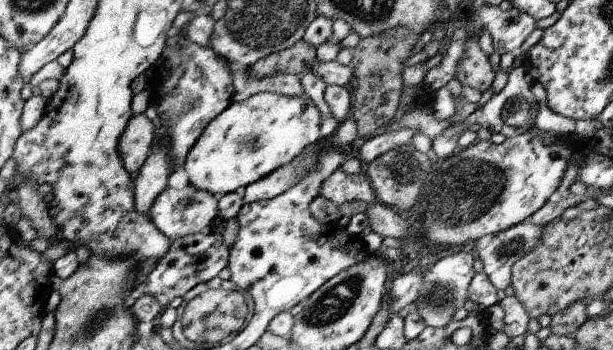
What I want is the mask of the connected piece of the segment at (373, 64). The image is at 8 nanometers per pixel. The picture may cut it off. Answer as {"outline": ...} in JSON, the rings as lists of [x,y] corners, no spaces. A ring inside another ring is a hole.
{"outline":[[[397,27],[379,36],[362,38],[352,49],[353,59],[349,66],[353,68],[358,89],[351,115],[355,118],[359,138],[367,140],[382,133],[388,123],[399,115],[403,95],[403,61],[413,55],[411,49],[418,39],[419,36],[411,36],[406,28]]]}

